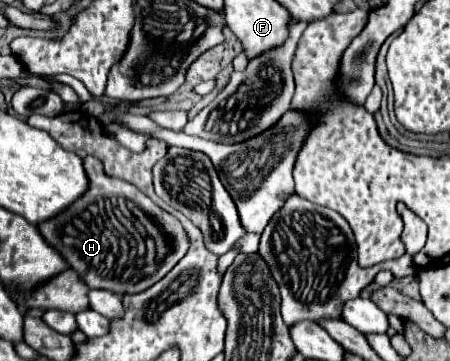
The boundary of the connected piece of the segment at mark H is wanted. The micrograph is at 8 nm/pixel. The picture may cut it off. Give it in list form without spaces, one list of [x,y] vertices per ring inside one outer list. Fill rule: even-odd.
[[[93,159],[83,165],[89,177],[89,189],[83,195],[83,201],[75,201],[69,209],[59,213],[59,217],[43,221],[39,231],[55,249],[59,249],[59,253],[63,253],[71,269],[75,269],[91,289],[107,289],[121,297],[147,291],[187,253],[189,235],[171,213],[157,207],[135,185],[105,175],[99,161]],[[135,209],[141,209],[147,219],[131,219],[135,217],[131,213]]]

